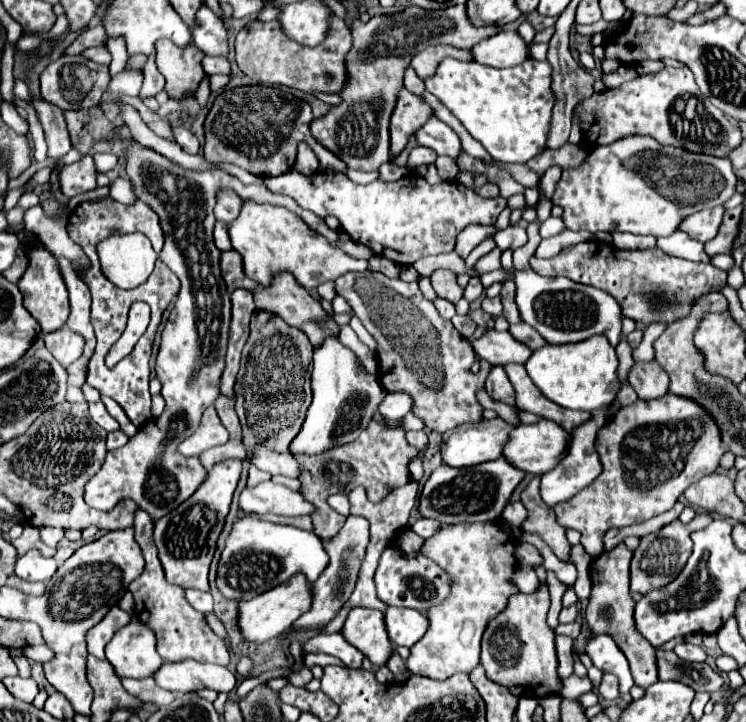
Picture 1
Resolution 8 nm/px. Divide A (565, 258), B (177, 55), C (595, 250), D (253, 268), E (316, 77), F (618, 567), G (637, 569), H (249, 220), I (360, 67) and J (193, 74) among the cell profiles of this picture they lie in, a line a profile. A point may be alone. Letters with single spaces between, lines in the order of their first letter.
A C
B J
D H
E
F
G
I

